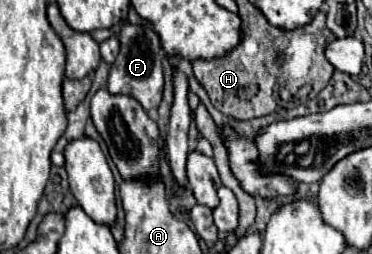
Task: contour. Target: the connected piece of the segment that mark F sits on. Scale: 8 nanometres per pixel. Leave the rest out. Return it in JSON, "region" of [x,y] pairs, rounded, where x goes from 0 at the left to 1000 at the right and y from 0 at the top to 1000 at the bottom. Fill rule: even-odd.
{"region":[[[336,83],[320,122],[320,169],[325,169],[325,201],[320,201],[309,248],[298,256],[288,350],[298,366],[336,366],[336,374],[363,382],[384,413],[390,437],[401,437],[406,421],[427,421],[433,366],[438,366],[433,240],[438,240],[444,209],[438,209],[422,130],[411,122],[411,106],[395,83],[379,83],[374,98]]]}

